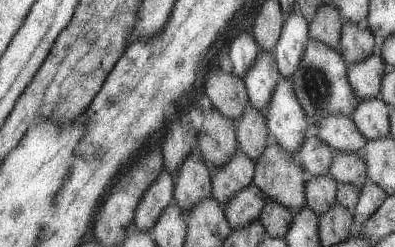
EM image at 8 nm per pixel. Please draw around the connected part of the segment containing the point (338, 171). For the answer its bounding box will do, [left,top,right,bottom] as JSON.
[329,151,369,190]

